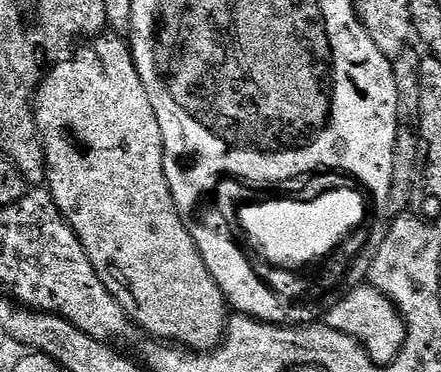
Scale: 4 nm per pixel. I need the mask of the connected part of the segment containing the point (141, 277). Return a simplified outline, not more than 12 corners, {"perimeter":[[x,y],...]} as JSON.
{"perimeter":[[130,46],[35,92],[45,187],[140,332],[212,351],[229,304],[173,201]]}

